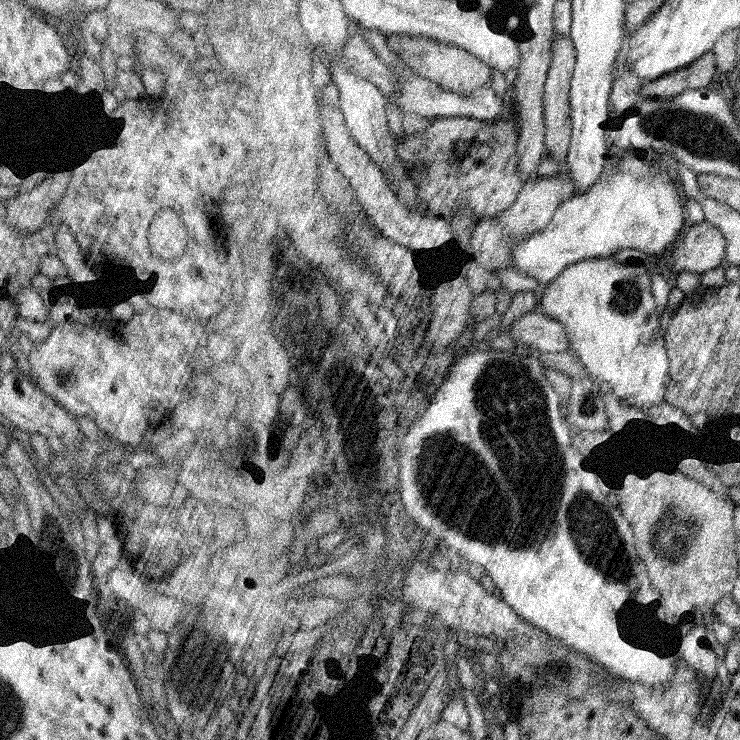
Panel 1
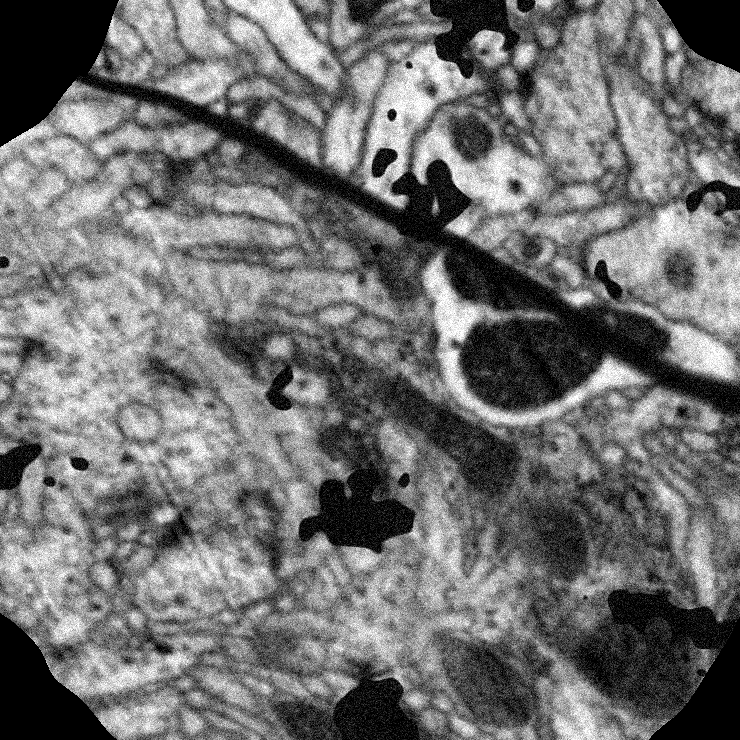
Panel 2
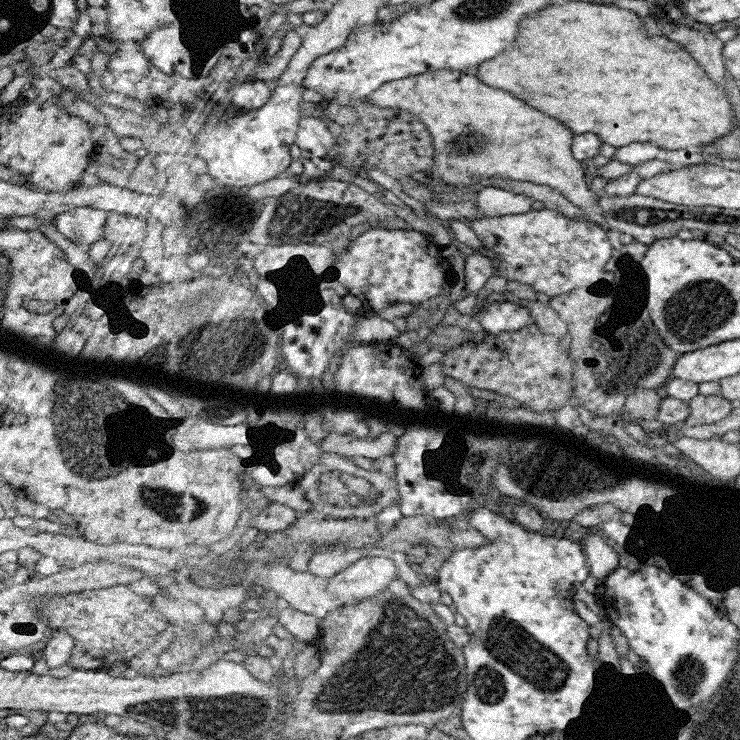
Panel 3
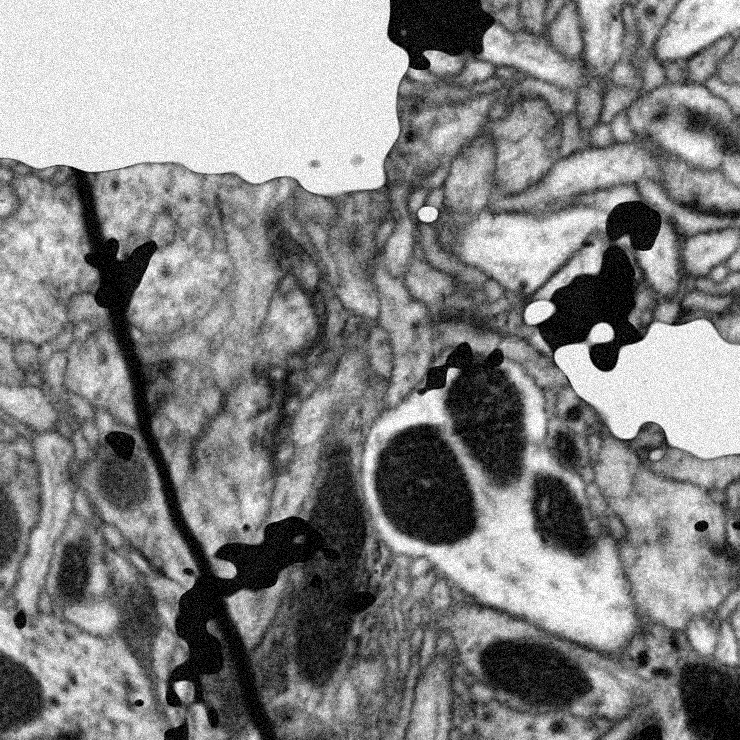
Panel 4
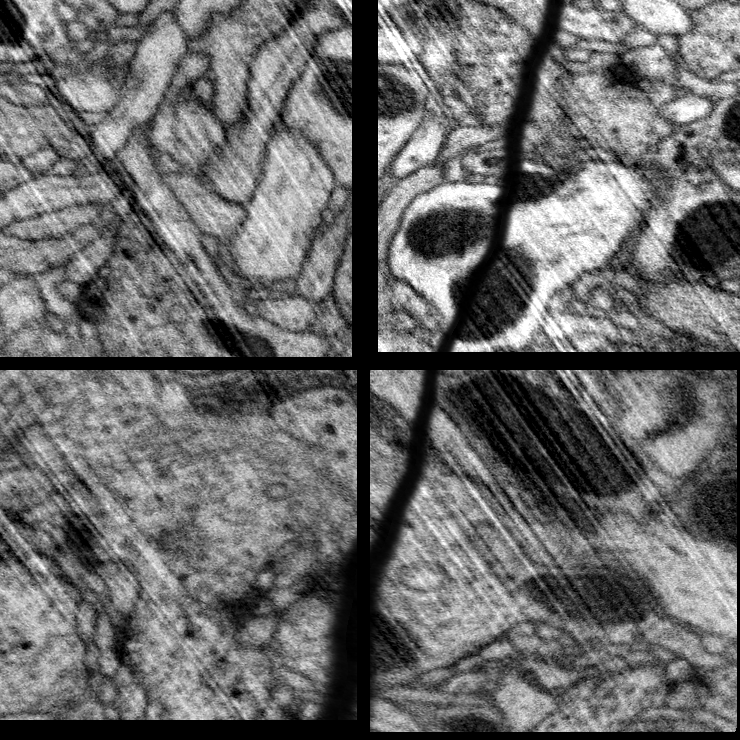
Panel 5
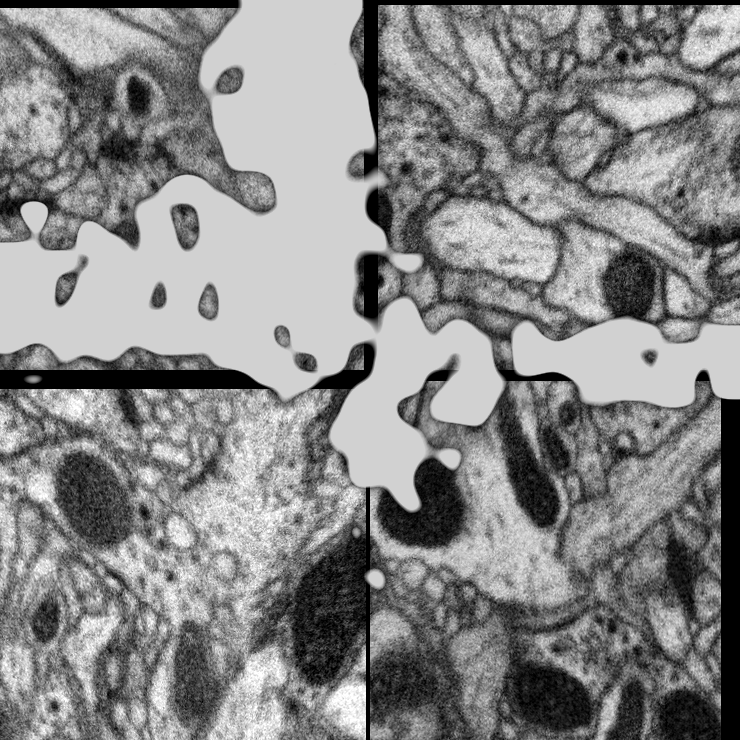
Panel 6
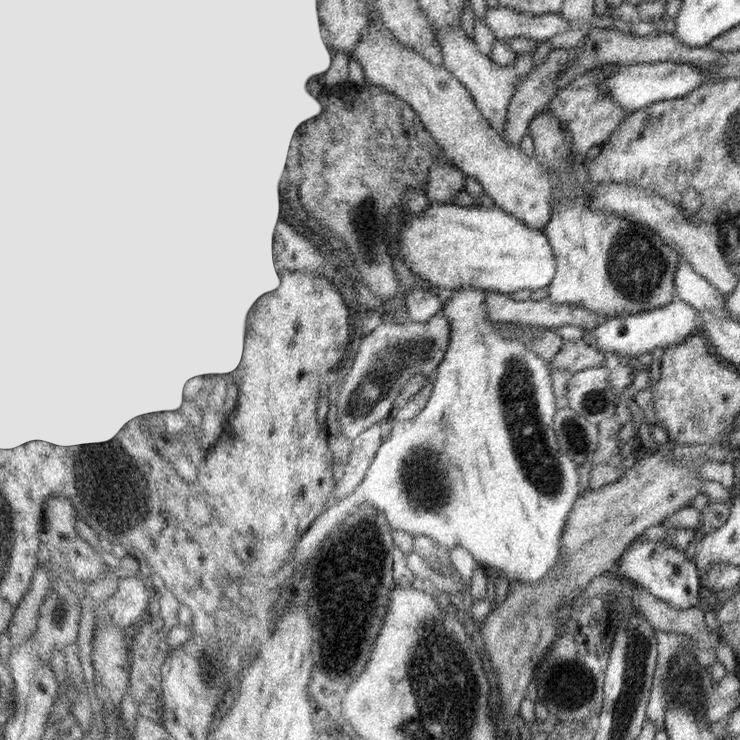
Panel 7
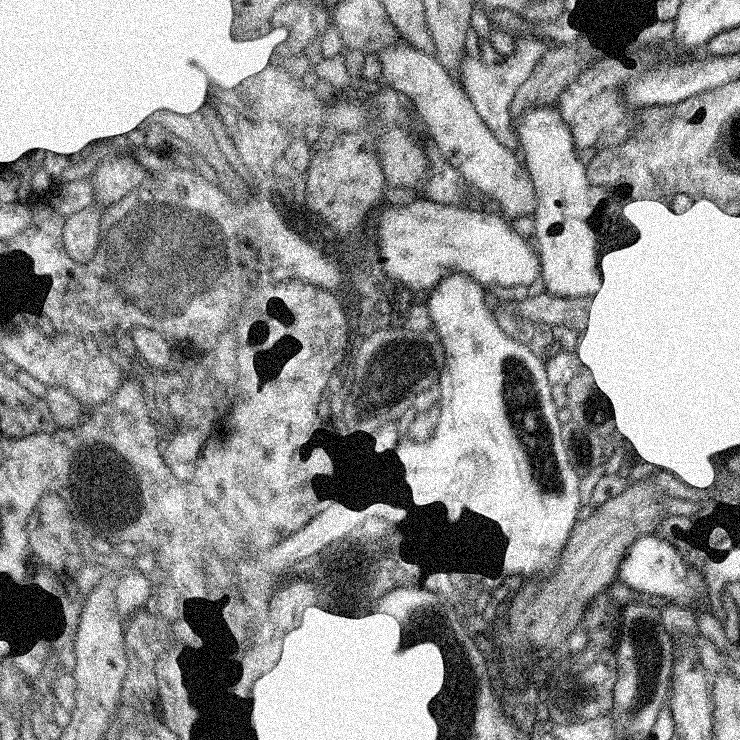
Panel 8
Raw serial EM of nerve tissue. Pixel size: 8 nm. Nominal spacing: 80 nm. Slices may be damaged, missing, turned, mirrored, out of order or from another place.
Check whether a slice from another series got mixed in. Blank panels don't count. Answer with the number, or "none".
3

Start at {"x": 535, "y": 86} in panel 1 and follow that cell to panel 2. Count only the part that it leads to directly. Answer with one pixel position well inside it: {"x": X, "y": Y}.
{"x": 201, "y": 35}

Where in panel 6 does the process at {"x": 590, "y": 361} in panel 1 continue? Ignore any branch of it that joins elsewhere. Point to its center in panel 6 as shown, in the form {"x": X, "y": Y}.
{"x": 604, "y": 283}

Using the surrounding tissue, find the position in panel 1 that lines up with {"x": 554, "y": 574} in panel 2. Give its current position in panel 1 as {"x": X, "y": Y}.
{"x": 323, "y": 645}

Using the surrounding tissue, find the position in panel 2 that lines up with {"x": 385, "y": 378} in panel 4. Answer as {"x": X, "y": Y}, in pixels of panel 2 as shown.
{"x": 409, "y": 342}

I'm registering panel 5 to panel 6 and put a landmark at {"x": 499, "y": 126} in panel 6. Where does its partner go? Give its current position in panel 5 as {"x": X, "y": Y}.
{"x": 146, "y": 196}

